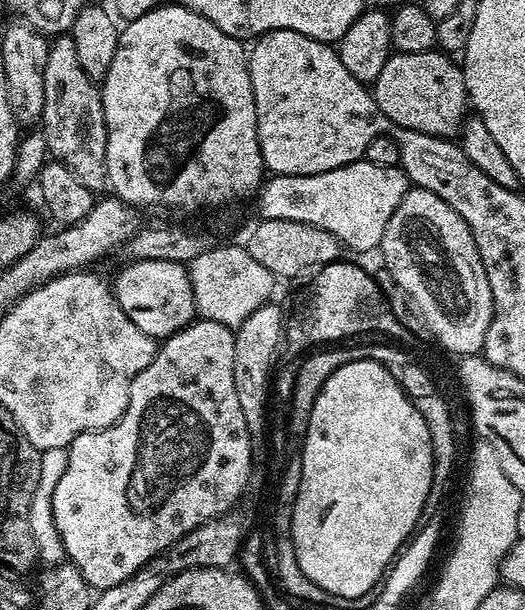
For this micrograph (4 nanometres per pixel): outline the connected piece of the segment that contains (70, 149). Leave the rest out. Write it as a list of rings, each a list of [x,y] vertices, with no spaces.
[[[70,34],[56,36],[49,44],[49,58],[45,58],[45,110],[41,121],[41,131],[52,161],[64,164],[92,194],[99,194],[108,187],[107,183],[107,127],[100,85],[81,70],[77,62],[77,49],[73,47]]]

